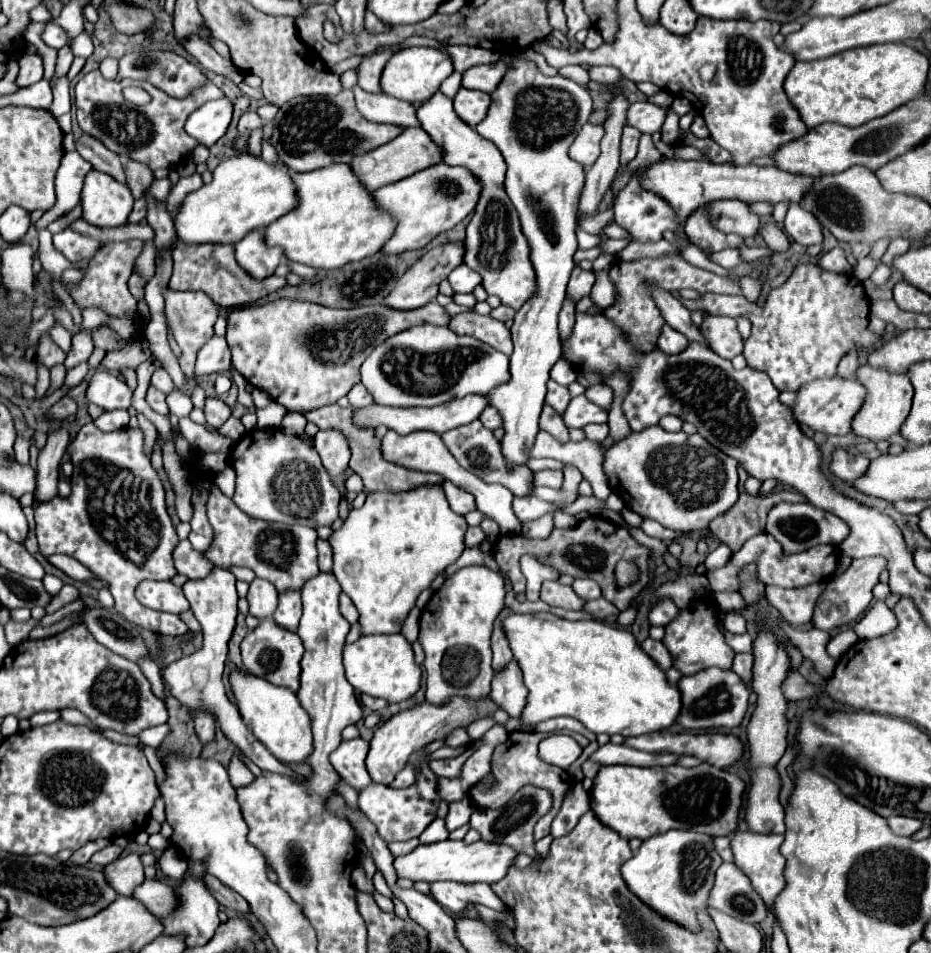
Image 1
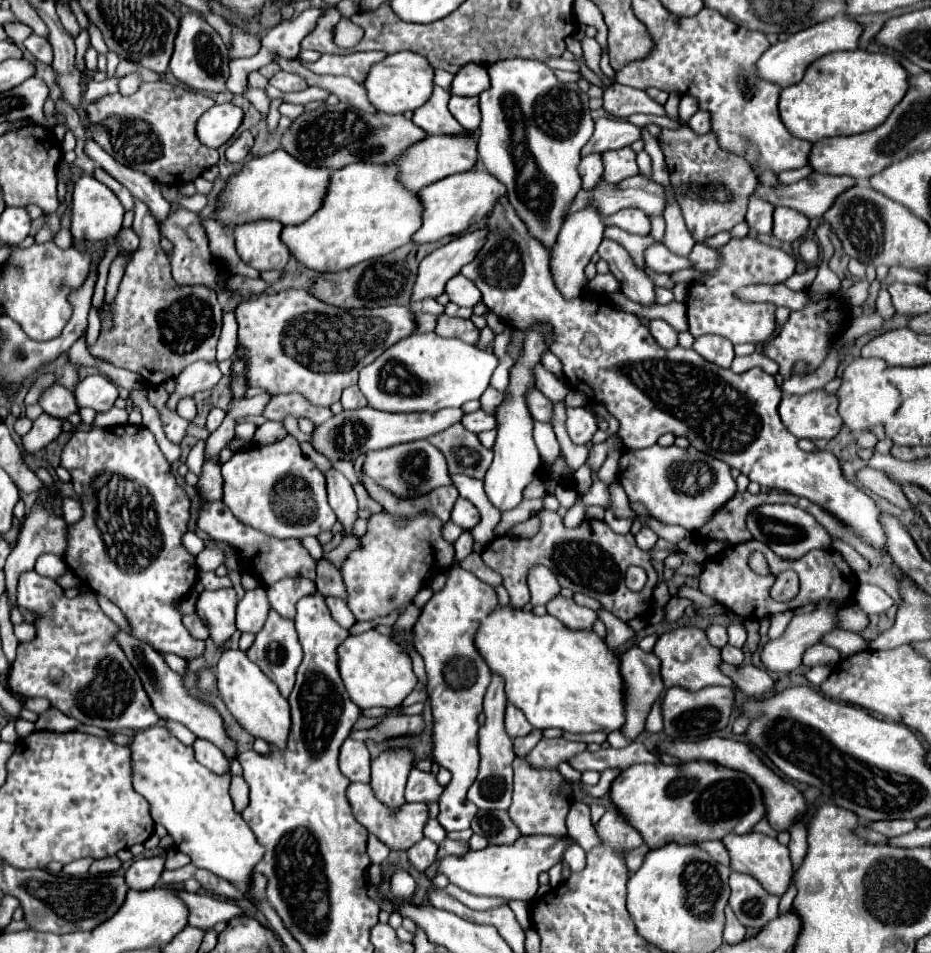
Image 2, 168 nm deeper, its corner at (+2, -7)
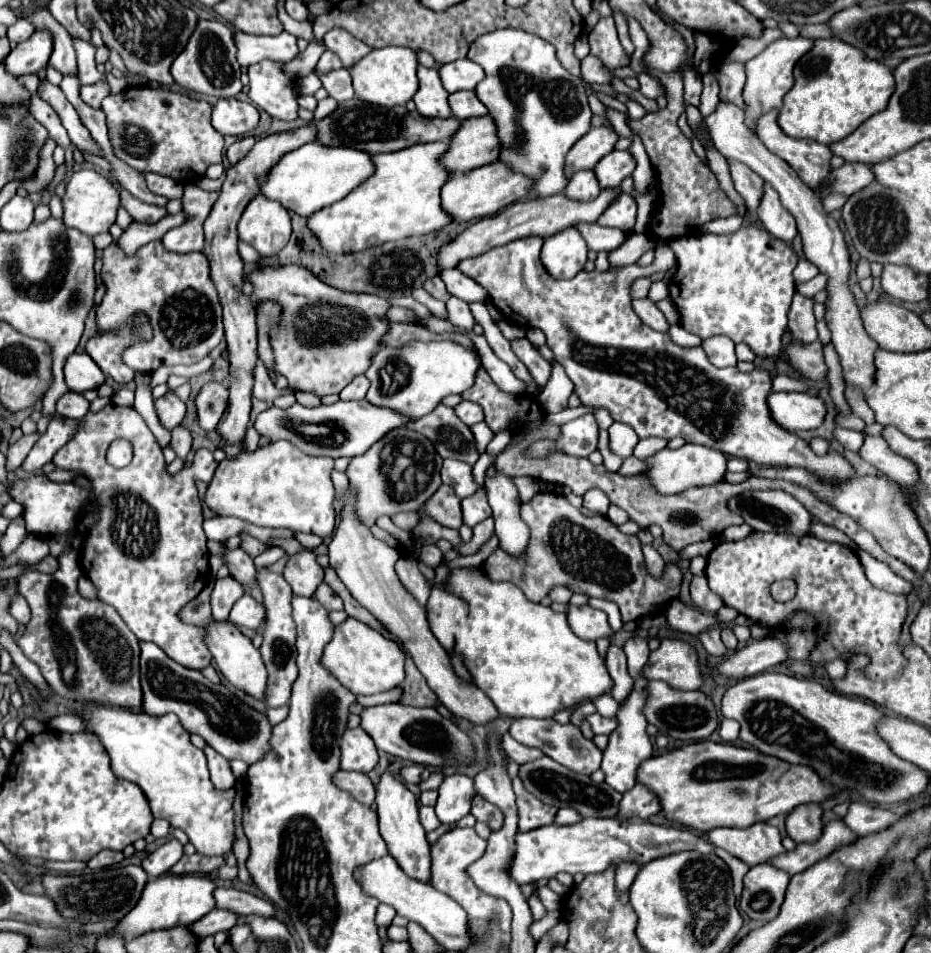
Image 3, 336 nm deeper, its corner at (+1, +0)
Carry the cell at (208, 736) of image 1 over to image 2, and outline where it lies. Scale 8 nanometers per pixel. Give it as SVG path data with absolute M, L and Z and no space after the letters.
M196 739L196 743L192 745L194 751L196 751L196 761L204 767L208 767L210 771L214 773L228 773L230 771L230 765L224 757L224 753L210 741L204 741L204 739Z

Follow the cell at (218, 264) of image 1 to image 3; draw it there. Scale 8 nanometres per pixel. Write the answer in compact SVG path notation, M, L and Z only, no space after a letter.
M121 190L121 206L131 214L131 218L135 222L157 222L157 220L161 220L167 214L165 208L151 206L151 204L141 202L141 200L135 200L125 190Z

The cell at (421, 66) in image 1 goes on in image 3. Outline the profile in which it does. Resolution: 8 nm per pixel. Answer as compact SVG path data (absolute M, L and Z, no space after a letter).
M385 46L385 48L373 50L363 60L353 64L349 72L353 78L355 96L359 100L367 100L369 104L383 104L383 106L405 104L413 98L413 94L419 88L417 54L415 50L401 48L401 46Z

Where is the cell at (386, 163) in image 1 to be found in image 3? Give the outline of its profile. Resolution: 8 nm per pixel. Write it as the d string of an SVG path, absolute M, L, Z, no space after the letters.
M481 116L461 122L461 128L449 142L443 164L451 172L465 174L479 166L497 162L499 154L501 142L497 138L497 126L491 116Z

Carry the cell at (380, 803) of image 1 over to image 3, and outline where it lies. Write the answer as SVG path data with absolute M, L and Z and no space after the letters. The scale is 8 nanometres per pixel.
M339 770L339 772L335 772L333 782L335 782L337 788L349 792L355 800L359 800L359 802L363 802L367 806L373 804L373 784L371 784L367 774Z

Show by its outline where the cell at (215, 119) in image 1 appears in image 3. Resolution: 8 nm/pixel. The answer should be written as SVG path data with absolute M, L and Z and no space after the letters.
M223 98L213 108L213 128L221 134L247 136L259 124L259 112L253 104L237 98Z

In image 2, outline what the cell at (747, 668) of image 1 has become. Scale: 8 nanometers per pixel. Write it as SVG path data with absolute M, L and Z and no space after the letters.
M726 645L726 647L722 649L722 659L724 659L726 663L734 665L734 667L740 667L740 665L744 663L744 651L742 651L742 649L736 649L736 647L732 647L732 645Z

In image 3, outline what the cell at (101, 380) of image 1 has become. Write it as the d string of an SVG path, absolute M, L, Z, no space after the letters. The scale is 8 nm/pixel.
M79 352L69 354L65 360L63 372L65 372L65 382L69 390L75 390L75 392L85 392L105 382L101 368L93 362L89 354L79 354Z

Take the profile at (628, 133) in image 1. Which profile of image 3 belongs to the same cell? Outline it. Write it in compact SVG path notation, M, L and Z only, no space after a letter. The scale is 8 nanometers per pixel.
M613 150L611 154L607 154L595 168L595 178L601 186L601 190L607 188L619 188L621 180L625 176L631 176L635 170L635 160L627 150Z

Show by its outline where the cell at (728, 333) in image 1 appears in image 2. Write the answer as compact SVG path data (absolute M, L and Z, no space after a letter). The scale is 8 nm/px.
M702 335L694 341L694 351L700 353L706 361L720 367L730 367L734 359L734 345L722 335Z

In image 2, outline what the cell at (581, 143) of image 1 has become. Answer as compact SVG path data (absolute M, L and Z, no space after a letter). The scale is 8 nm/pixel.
M600 153L584 155L578 163L578 171L580 171L580 177L582 177L582 189L594 187L594 183L598 183L598 179L602 177L602 171L604 171L602 155Z

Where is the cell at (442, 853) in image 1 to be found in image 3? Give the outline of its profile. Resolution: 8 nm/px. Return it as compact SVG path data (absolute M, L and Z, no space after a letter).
M581 820L571 826L557 826L549 824L531 832L519 832L517 836L517 854L511 864L511 876L515 876L517 884L531 884L541 878L555 878L559 872L569 874L601 874L609 866L619 866L623 862L637 862L645 866L651 860L685 852L711 852L711 844L705 840L675 828L663 828L651 822L637 822L637 820Z

